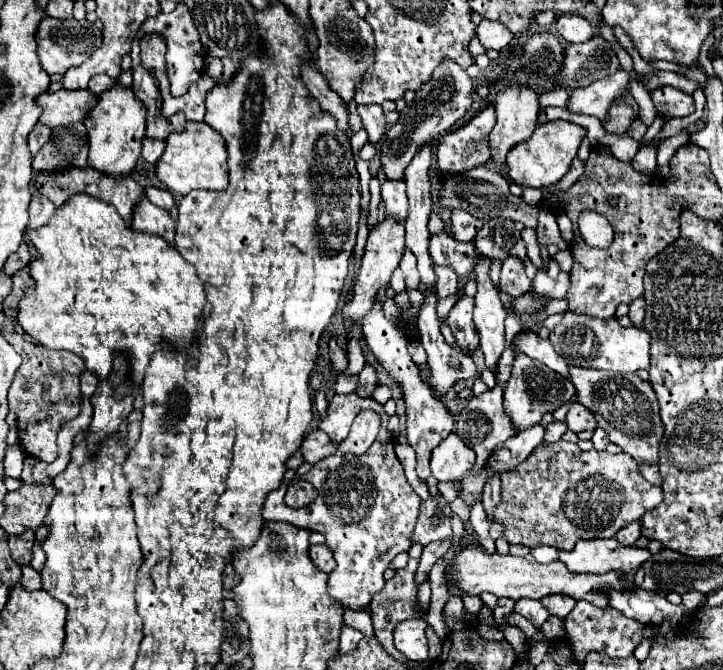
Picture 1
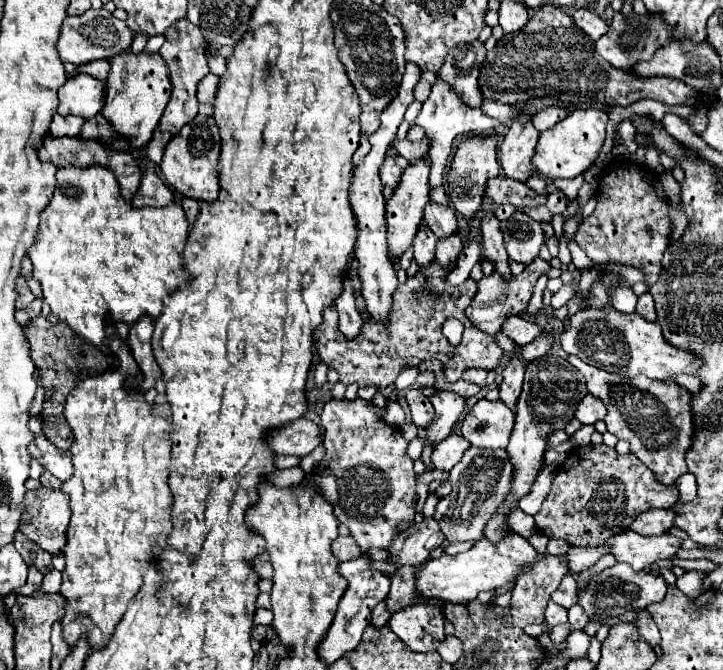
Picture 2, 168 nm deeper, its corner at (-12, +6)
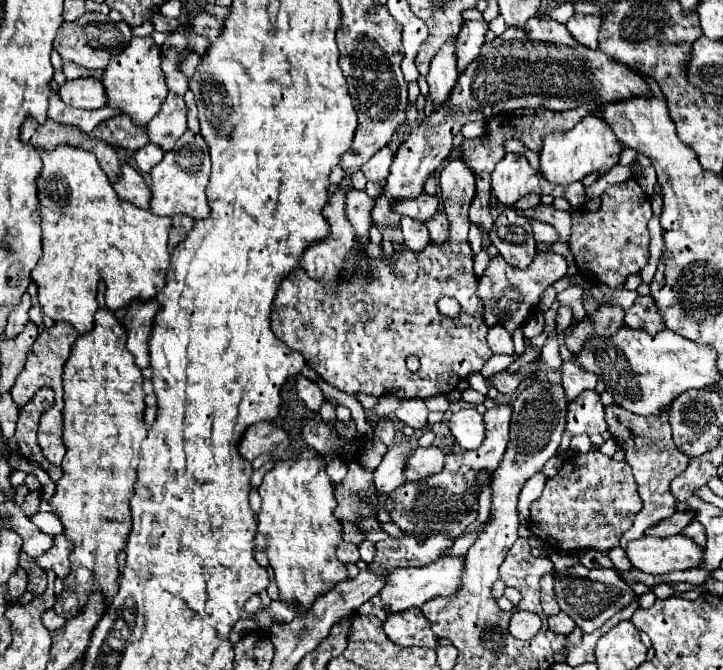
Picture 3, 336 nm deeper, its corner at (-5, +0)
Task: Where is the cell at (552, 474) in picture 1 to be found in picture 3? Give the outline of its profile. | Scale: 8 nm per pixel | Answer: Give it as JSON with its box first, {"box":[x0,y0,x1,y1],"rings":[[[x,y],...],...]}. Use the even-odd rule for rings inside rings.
{"box":[529,450,643,552],"rings":[[[591,450],[583,456],[569,456],[557,476],[547,478],[543,494],[531,504],[529,530],[553,550],[577,552],[585,548],[611,550],[631,528],[643,502],[633,482],[631,466]]]}

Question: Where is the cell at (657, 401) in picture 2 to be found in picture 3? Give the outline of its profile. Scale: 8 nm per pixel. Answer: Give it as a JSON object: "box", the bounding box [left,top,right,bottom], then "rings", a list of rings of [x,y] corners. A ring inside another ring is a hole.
{"box":[605,406,689,550],"rings":[[[609,406],[605,408],[605,418],[609,424],[611,436],[617,440],[617,444],[625,452],[625,460],[633,468],[637,490],[643,500],[643,508],[635,516],[631,530],[627,530],[625,536],[621,536],[621,548],[625,550],[625,546],[631,540],[639,540],[647,528],[655,526],[657,522],[677,512],[677,500],[673,498],[669,484],[677,474],[681,474],[681,470],[685,470],[685,466],[689,464],[689,458],[685,458],[685,454],[681,454],[677,446],[673,446],[667,412],[659,416],[635,416],[635,414],[629,414],[627,410],[621,410],[619,406]]]}

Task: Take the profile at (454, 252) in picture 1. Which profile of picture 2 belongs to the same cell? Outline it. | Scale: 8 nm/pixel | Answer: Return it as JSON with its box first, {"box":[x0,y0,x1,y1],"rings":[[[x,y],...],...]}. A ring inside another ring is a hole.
{"box":[424,202,458,240],"rings":[[[434,202],[428,204],[428,208],[424,212],[424,220],[428,220],[428,226],[436,234],[438,240],[458,234],[456,214],[450,208],[446,208],[446,206],[438,206]]]}

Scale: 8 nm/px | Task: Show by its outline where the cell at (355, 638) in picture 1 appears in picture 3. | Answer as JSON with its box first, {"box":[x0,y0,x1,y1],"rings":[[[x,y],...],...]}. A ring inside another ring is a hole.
{"box":[357,558,463,620],"rings":[[[437,558],[437,562],[431,562],[427,566],[421,568],[413,568],[413,570],[393,570],[387,576],[387,584],[383,586],[383,590],[373,596],[369,602],[365,602],[363,606],[357,608],[359,614],[373,614],[379,620],[385,620],[389,614],[393,612],[403,612],[407,608],[413,606],[423,606],[425,602],[429,602],[429,598],[437,598],[437,596],[453,596],[457,594],[459,586],[461,586],[461,560],[463,558]]]}

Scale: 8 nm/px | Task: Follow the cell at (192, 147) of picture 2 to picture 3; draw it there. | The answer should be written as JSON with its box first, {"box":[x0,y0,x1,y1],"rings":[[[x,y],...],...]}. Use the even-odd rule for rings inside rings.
{"box":[151,130,211,220],"rings":[[[187,130],[179,140],[177,146],[163,156],[163,160],[151,170],[151,212],[155,216],[177,216],[185,214],[193,220],[209,218],[209,204],[205,196],[205,186],[209,182],[211,162],[209,150],[201,134],[193,134]]]}

